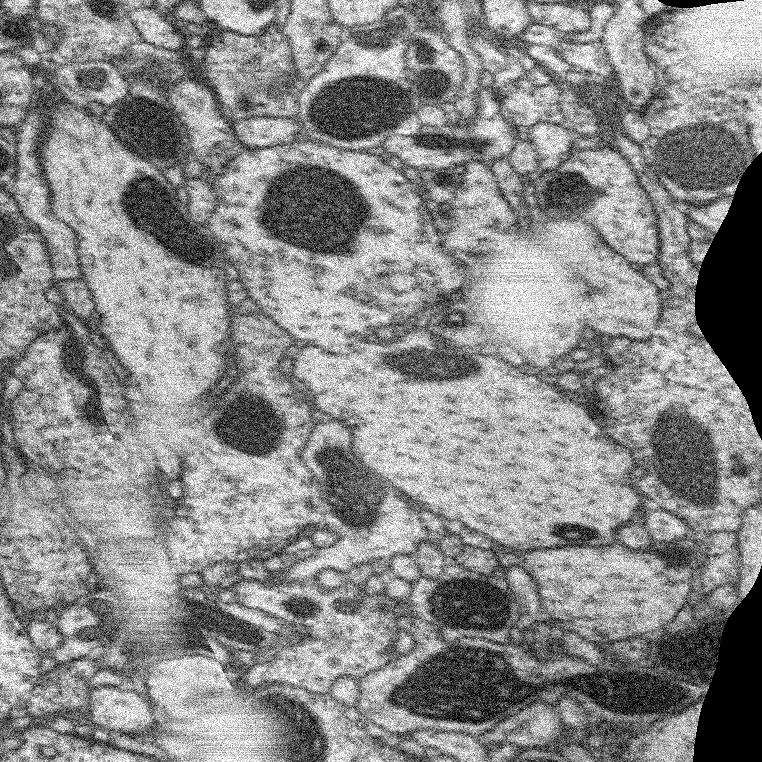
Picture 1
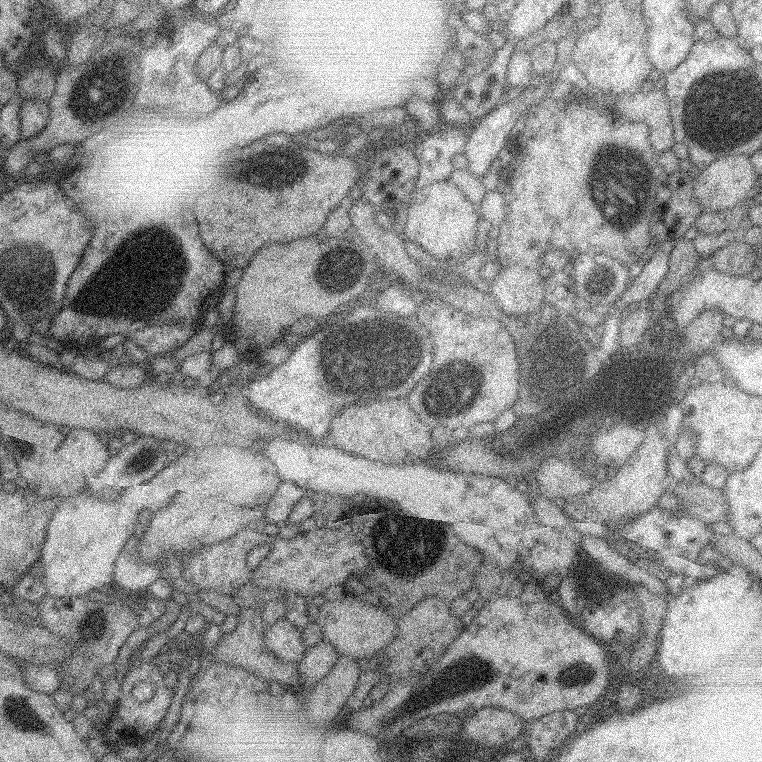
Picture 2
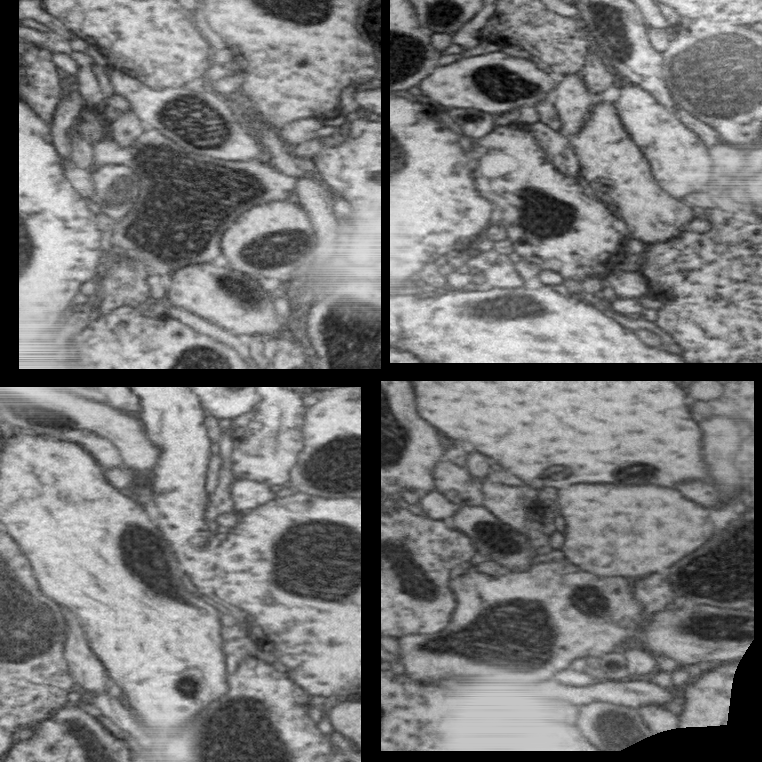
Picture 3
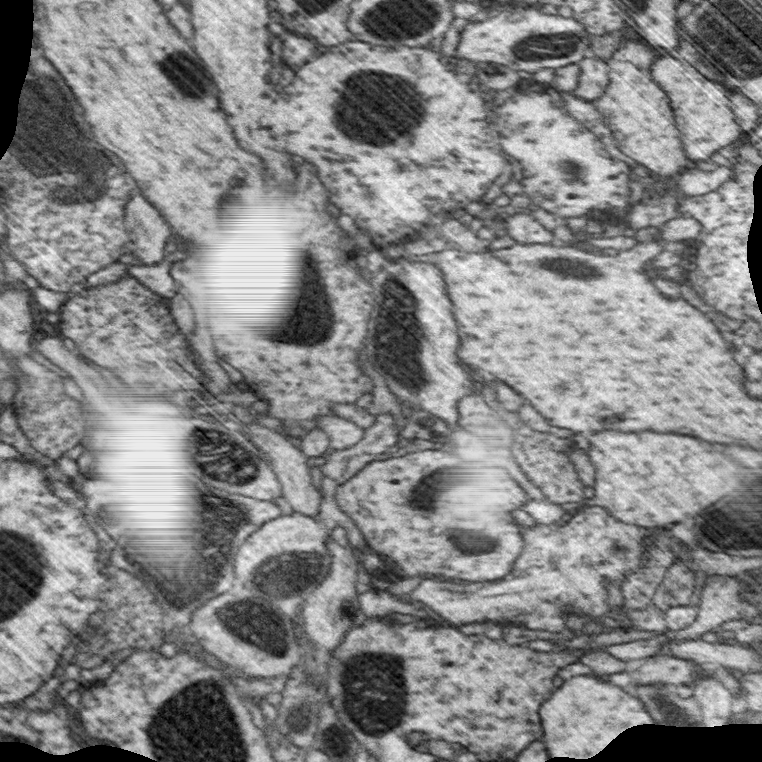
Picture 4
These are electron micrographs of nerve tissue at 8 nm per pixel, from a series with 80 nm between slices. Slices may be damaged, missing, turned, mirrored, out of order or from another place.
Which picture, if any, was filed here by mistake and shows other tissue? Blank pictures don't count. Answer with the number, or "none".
2

